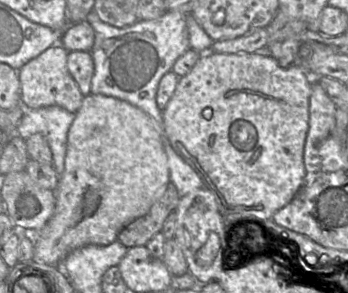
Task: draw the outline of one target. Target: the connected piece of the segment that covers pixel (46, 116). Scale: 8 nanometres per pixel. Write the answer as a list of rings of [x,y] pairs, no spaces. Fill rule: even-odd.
[[[47,106],[36,109],[26,109],[16,127],[16,134],[24,140],[34,133],[41,133],[51,149],[52,166],[58,178],[64,171],[69,128],[75,113],[59,106]]]

